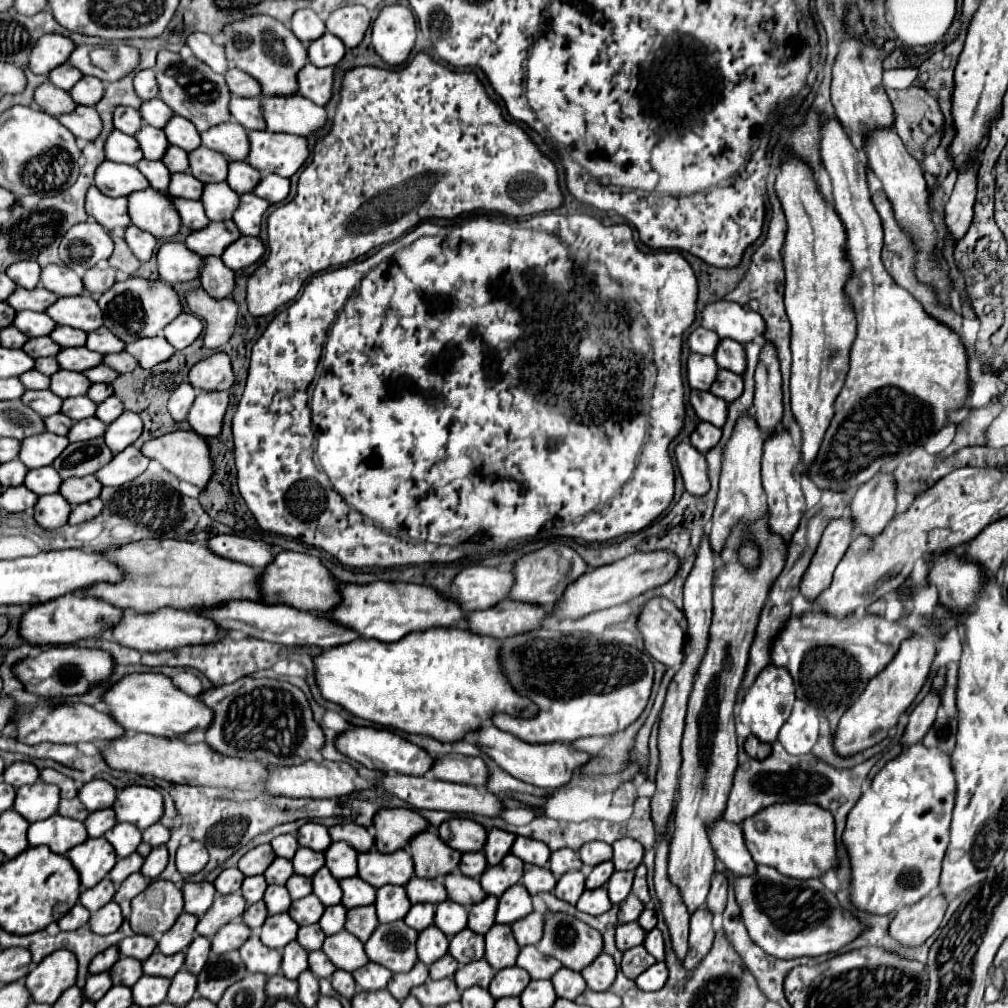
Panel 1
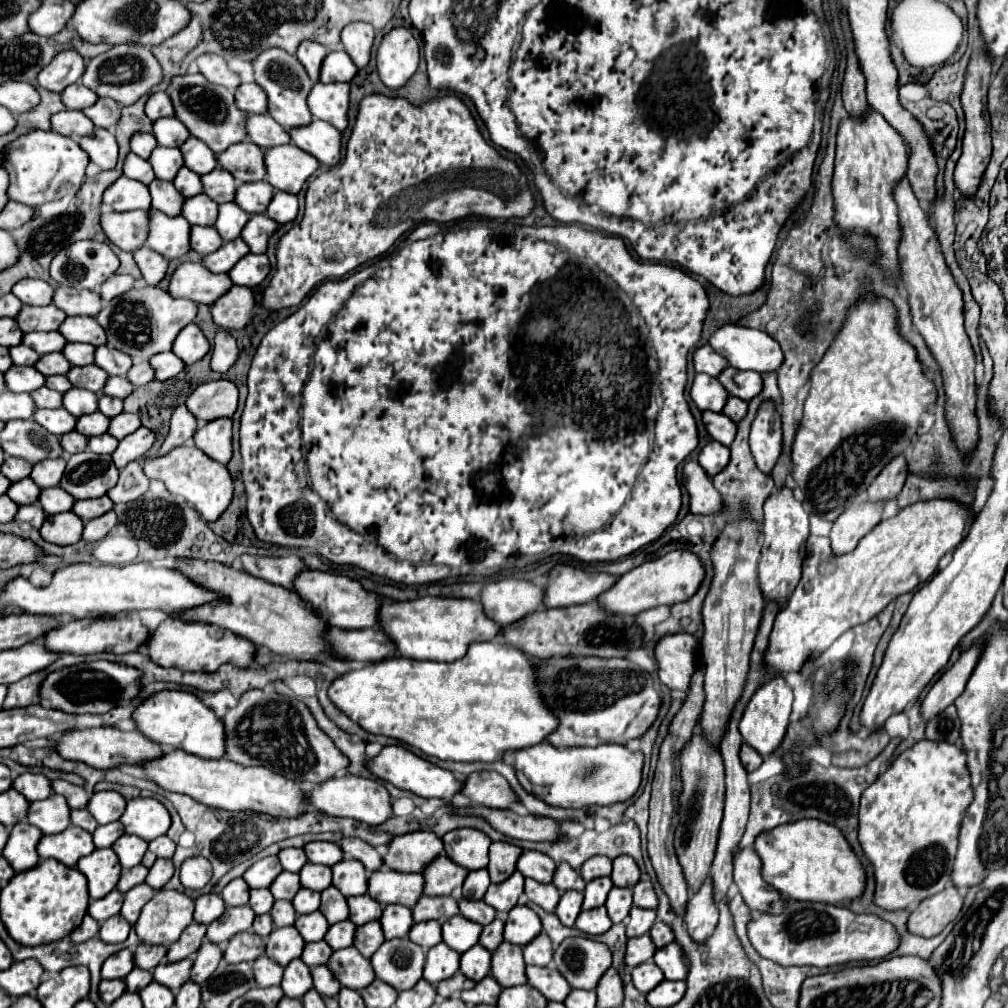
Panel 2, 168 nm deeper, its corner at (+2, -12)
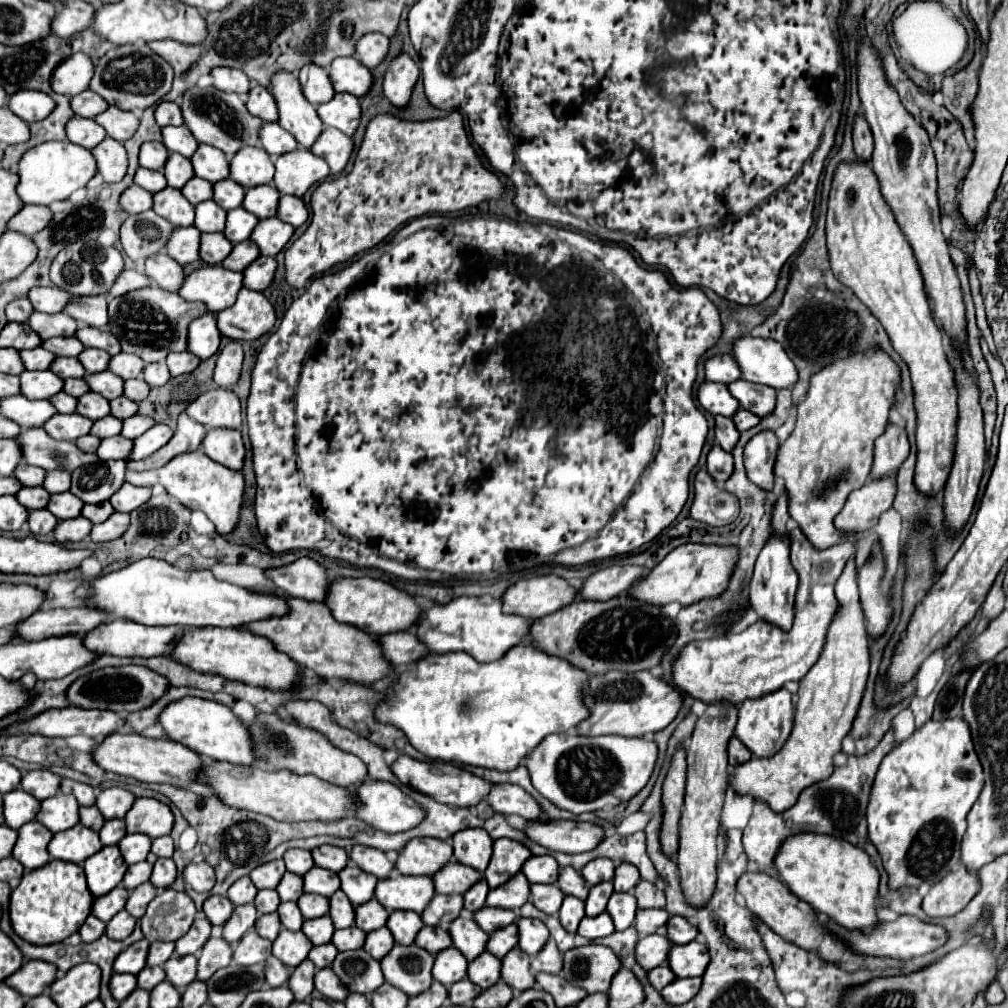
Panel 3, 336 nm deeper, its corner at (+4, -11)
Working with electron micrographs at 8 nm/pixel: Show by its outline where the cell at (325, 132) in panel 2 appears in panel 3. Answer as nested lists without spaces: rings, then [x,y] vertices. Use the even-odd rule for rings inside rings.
[[[326,127],[320,133],[318,141],[314,141],[312,153],[322,157],[328,163],[330,171],[336,175],[346,167],[346,163],[348,163],[348,159],[352,155],[352,147],[354,145],[352,145],[350,137],[346,137],[344,133],[338,133],[338,129]]]

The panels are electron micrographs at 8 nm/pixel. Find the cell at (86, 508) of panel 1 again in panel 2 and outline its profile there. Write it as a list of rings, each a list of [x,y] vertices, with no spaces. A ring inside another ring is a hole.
[[[110,510],[108,514],[104,514],[104,516],[100,516],[100,518],[94,518],[94,520],[86,522],[82,538],[88,540],[88,542],[102,540],[102,538],[104,538],[116,524],[118,524],[118,516],[116,516],[114,510]]]

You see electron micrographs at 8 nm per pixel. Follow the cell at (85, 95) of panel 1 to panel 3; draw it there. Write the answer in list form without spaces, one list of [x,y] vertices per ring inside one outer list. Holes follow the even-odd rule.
[[[110,105],[106,111],[102,111],[98,117],[94,117],[98,125],[106,129],[106,133],[116,141],[126,141],[134,135],[138,127],[138,115],[130,111],[122,111],[114,105]]]

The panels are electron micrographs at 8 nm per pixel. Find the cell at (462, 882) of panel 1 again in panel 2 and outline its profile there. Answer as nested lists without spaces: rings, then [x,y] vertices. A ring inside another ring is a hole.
[[[462,898],[460,900],[460,912],[462,912],[464,918],[468,918],[472,922],[478,922],[482,926],[490,924],[496,918],[496,910],[482,900],[480,902],[468,902],[466,898]]]

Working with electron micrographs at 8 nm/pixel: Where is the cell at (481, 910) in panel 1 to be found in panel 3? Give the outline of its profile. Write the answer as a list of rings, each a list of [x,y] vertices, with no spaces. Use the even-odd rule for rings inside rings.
[[[508,925],[502,929],[496,929],[490,935],[490,941],[486,943],[486,951],[490,951],[494,957],[502,959],[512,947],[516,947],[518,943],[518,935],[516,935],[516,925]]]

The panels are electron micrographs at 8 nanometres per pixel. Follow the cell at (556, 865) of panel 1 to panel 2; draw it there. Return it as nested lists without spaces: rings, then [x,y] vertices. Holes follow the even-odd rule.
[[[558,864],[552,884],[554,884],[560,892],[566,892],[566,890],[584,892],[584,888],[586,888],[584,878],[582,878],[576,870],[572,870],[572,866],[568,866],[568,864]]]

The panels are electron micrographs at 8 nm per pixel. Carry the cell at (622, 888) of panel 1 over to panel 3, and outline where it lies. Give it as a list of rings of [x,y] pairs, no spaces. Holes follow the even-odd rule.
[[[628,891],[628,893],[612,893],[610,901],[608,901],[608,915],[614,921],[616,931],[624,931],[634,923],[634,915],[636,915],[636,897]]]

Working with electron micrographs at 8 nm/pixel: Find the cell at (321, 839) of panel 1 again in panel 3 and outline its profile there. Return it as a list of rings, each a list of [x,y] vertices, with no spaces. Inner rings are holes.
[[[320,845],[320,847],[312,849],[312,857],[318,867],[330,869],[336,873],[348,865],[348,853],[340,847],[334,847],[334,845]]]

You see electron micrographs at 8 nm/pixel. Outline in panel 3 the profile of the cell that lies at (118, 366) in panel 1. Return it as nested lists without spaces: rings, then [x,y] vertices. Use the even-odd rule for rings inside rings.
[[[150,363],[150,365],[144,367],[142,379],[150,387],[156,387],[156,385],[164,385],[170,379],[170,373],[168,373],[168,367],[164,363]]]

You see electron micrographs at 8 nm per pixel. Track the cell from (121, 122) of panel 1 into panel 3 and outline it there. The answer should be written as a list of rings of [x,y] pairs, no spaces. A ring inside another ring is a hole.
[[[148,141],[140,149],[140,165],[146,169],[162,169],[168,159],[168,149],[160,141]]]

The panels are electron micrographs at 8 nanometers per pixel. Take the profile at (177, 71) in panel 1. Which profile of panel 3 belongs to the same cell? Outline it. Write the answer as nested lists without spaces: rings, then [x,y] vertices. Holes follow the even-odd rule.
[[[194,85],[180,97],[178,103],[182,109],[184,125],[192,131],[192,135],[198,139],[198,143],[208,143],[208,145],[220,149],[228,159],[232,159],[240,147],[258,145],[258,129],[264,121],[260,117],[254,117],[248,113],[240,95],[218,91],[216,87]]]

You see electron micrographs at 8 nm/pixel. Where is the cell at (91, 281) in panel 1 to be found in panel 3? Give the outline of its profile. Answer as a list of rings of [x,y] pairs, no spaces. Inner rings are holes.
[[[122,271],[118,275],[118,281],[114,281],[114,285],[110,289],[110,297],[126,295],[128,291],[142,289],[142,287],[148,287],[148,285],[152,285],[152,281],[144,273],[140,273],[140,271]]]

